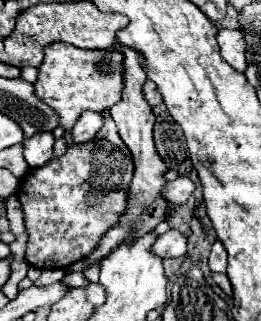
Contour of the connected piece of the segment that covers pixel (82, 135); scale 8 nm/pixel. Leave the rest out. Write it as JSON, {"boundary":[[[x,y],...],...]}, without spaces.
{"boundary":[[[84,112],[76,126],[70,130],[72,134],[72,142],[88,142],[94,138],[94,134],[102,128],[102,116],[98,112]]]}

